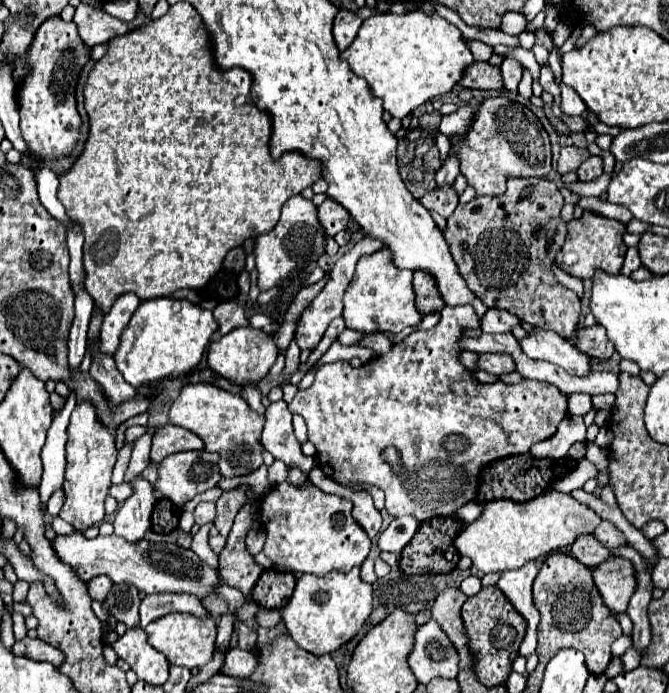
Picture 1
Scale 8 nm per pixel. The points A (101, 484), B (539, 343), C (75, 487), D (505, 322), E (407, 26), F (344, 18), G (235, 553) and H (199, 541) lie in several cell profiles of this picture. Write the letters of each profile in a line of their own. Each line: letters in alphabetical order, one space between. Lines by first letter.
A C
B
D
E
F
G
H

